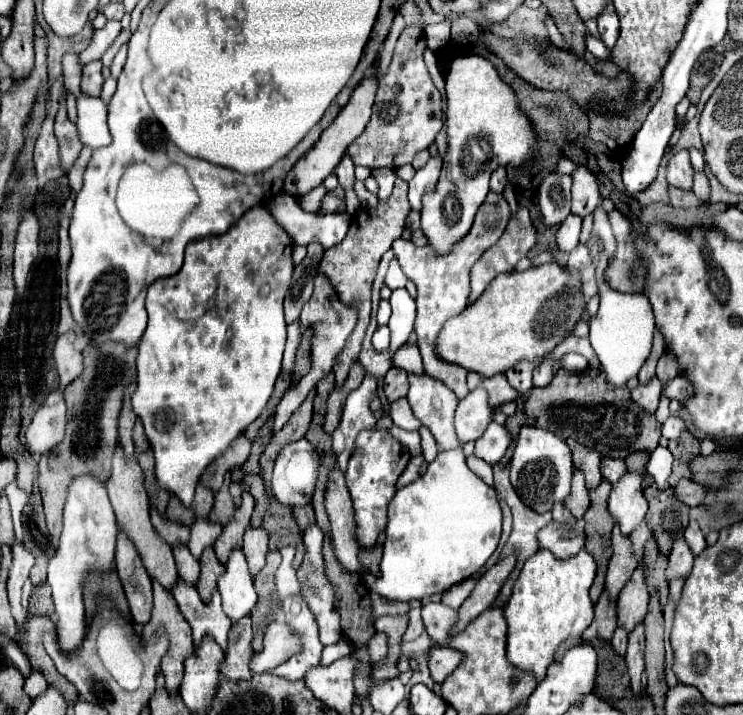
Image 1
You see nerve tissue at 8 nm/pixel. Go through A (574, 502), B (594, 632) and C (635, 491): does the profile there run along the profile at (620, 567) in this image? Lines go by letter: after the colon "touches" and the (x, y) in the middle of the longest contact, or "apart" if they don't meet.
A: apart
B: touches (609, 595)
C: touches (621, 530)

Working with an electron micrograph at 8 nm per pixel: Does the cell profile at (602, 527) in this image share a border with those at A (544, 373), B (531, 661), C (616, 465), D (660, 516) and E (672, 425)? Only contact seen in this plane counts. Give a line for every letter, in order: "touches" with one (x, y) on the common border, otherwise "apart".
A: apart
B: touches (595, 573)
C: touches (608, 481)
D: apart
E: apart

